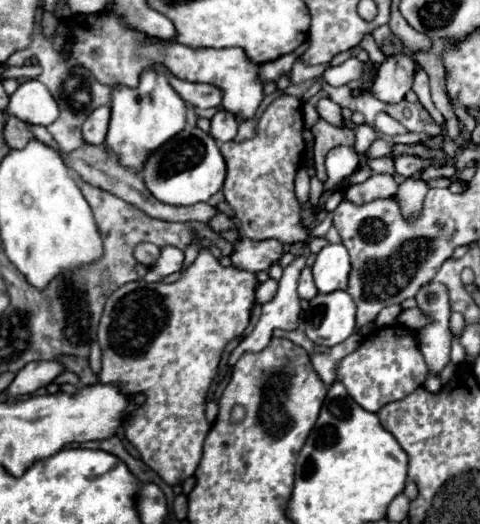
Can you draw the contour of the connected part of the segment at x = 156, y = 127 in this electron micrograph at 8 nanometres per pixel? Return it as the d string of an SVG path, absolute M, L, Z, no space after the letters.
M145 70L137 88L113 88L111 124L105 138L105 148L117 154L121 166L133 172L141 172L141 166L145 166L145 158L149 158L153 150L159 150L169 138L185 128L185 110L187 108L183 106L181 96L171 88L167 76L163 72Z

